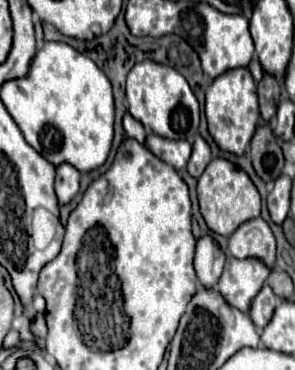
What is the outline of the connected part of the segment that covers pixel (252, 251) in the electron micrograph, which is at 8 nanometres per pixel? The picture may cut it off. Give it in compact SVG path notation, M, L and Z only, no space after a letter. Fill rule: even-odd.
M261 217L243 223L229 237L227 249L237 259L255 257L263 261L269 269L275 269L275 255L277 255L275 237L271 233L271 227Z

